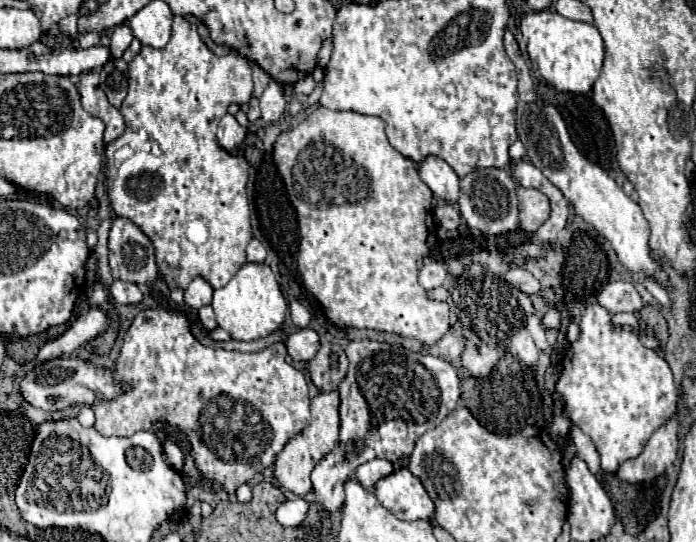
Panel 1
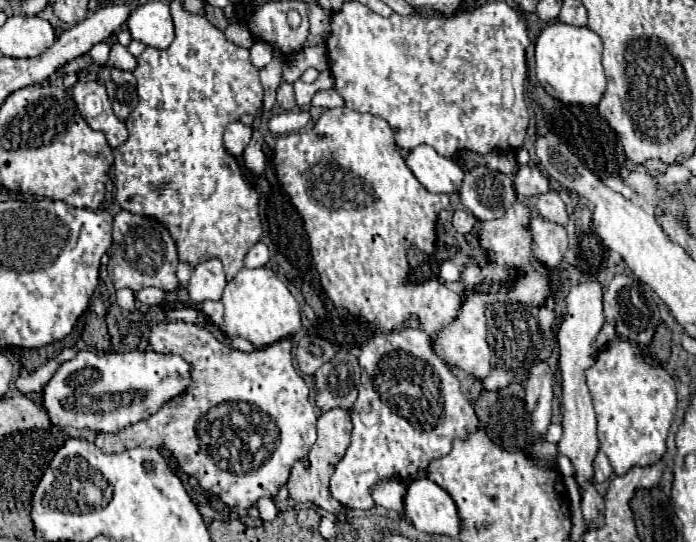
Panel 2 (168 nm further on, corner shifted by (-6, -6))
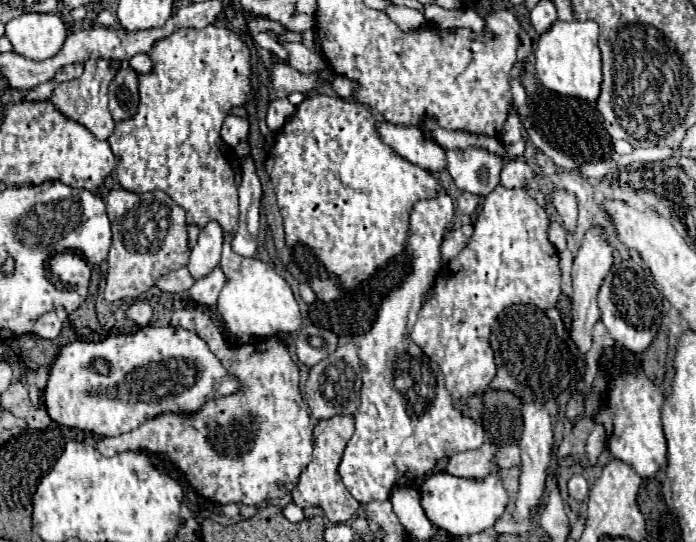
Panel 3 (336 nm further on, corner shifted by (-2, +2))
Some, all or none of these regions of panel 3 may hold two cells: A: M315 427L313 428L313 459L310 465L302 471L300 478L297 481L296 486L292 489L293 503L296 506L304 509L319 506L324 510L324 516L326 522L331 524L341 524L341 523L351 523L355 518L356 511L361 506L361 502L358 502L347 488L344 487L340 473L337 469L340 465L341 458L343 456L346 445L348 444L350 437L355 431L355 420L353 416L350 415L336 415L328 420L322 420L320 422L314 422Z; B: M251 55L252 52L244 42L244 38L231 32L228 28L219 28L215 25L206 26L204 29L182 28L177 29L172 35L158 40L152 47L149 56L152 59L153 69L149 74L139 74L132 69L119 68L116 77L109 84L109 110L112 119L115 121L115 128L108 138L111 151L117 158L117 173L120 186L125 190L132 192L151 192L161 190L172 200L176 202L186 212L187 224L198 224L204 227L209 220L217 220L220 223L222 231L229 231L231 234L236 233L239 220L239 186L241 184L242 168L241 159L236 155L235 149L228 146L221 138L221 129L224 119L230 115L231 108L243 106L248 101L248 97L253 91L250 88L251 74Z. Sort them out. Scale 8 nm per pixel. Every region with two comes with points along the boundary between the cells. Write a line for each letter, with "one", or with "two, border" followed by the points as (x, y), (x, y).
A: one
B: two, border (138, 75), (138, 105), (136, 113), (128, 119), (115, 122)

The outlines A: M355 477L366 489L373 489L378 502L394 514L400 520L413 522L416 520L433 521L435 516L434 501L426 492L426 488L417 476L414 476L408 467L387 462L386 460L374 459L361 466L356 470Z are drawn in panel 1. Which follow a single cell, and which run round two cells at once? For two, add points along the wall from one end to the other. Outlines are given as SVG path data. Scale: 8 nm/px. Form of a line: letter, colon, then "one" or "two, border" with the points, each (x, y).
A: two, border (396, 466), (391, 473), (382, 477), (373, 489)

